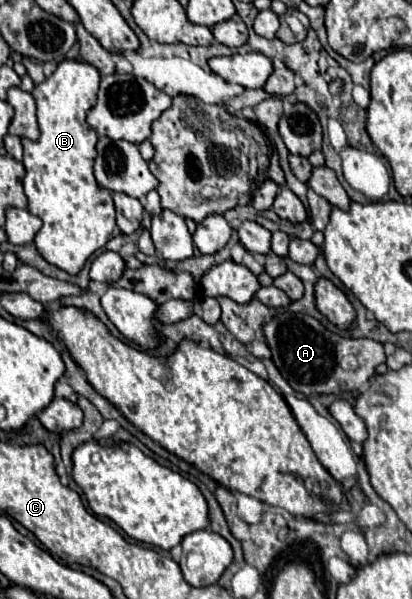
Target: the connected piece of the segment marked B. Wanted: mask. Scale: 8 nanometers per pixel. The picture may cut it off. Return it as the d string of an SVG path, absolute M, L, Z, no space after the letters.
M61 61L57 69L53 71L51 77L47 77L43 83L35 85L33 89L33 99L37 103L37 121L39 121L39 141L29 141L23 139L23 165L25 165L25 195L29 199L27 209L37 215L43 221L43 227L35 235L35 247L41 253L45 261L51 265L59 267L61 271L69 275L77 275L85 261L105 247L105 243L113 237L113 231L117 227L115 223L115 205L113 197L109 191L99 189L95 177L93 177L93 161L95 161L95 143L97 143L97 133L95 129L87 123L87 113L93 109L97 101L97 91L99 91L99 71L91 63L77 63L77 61Z

